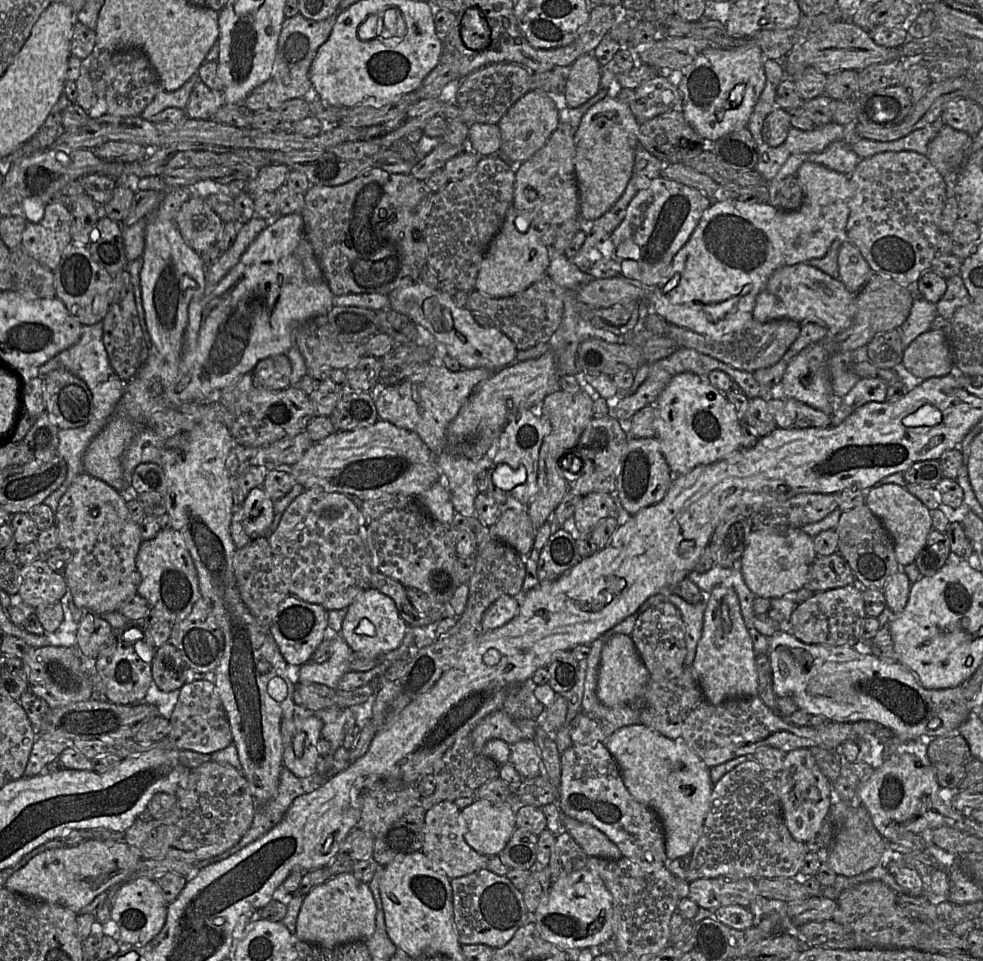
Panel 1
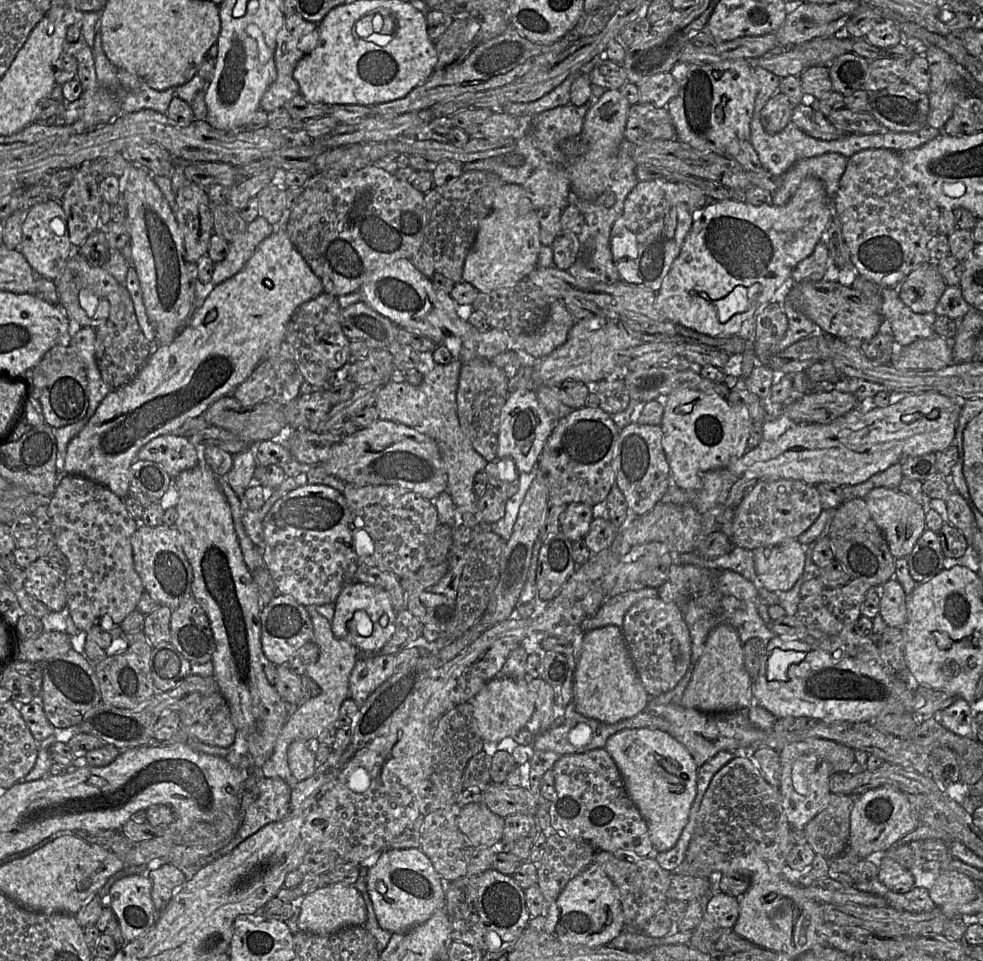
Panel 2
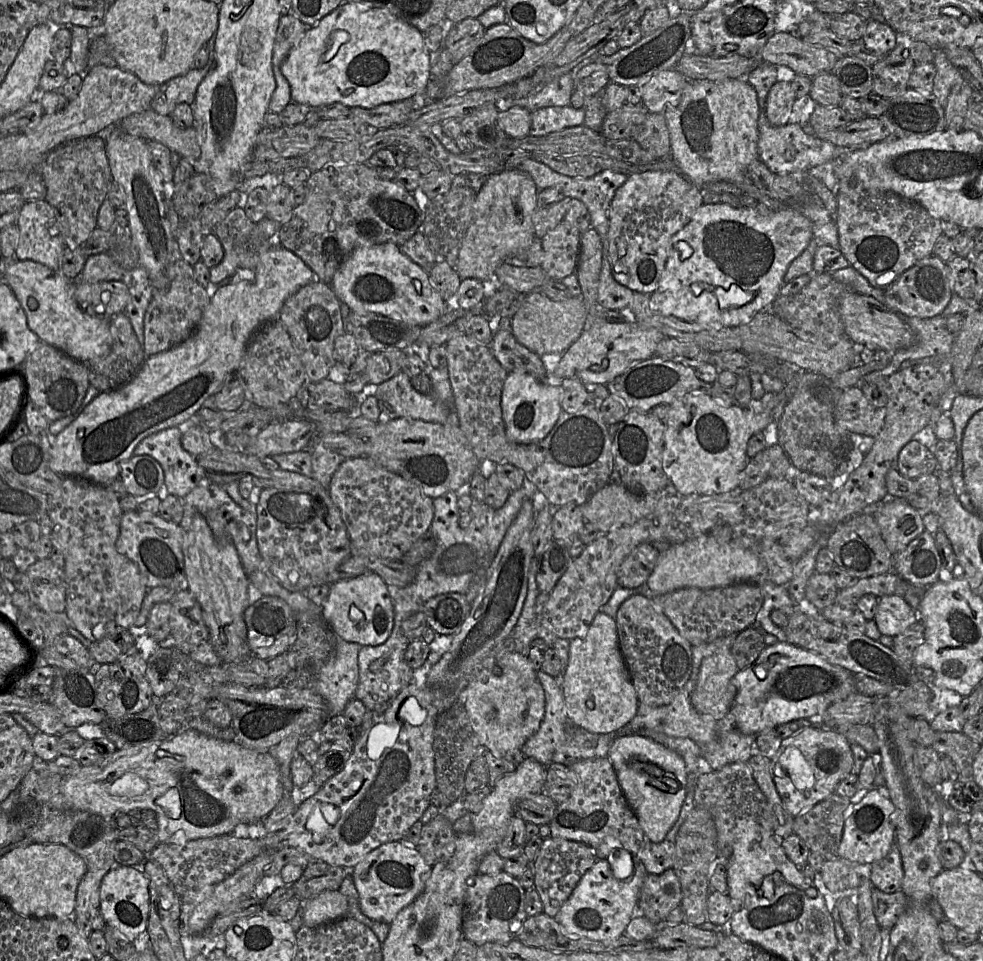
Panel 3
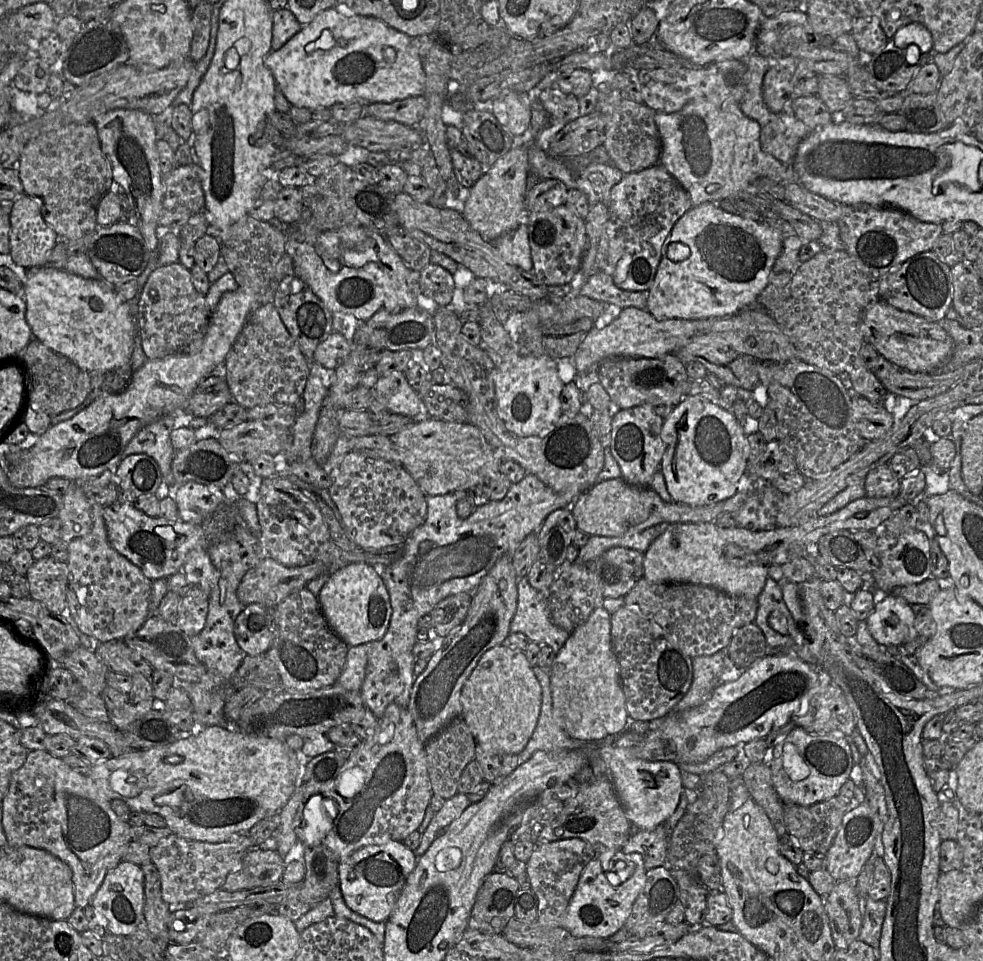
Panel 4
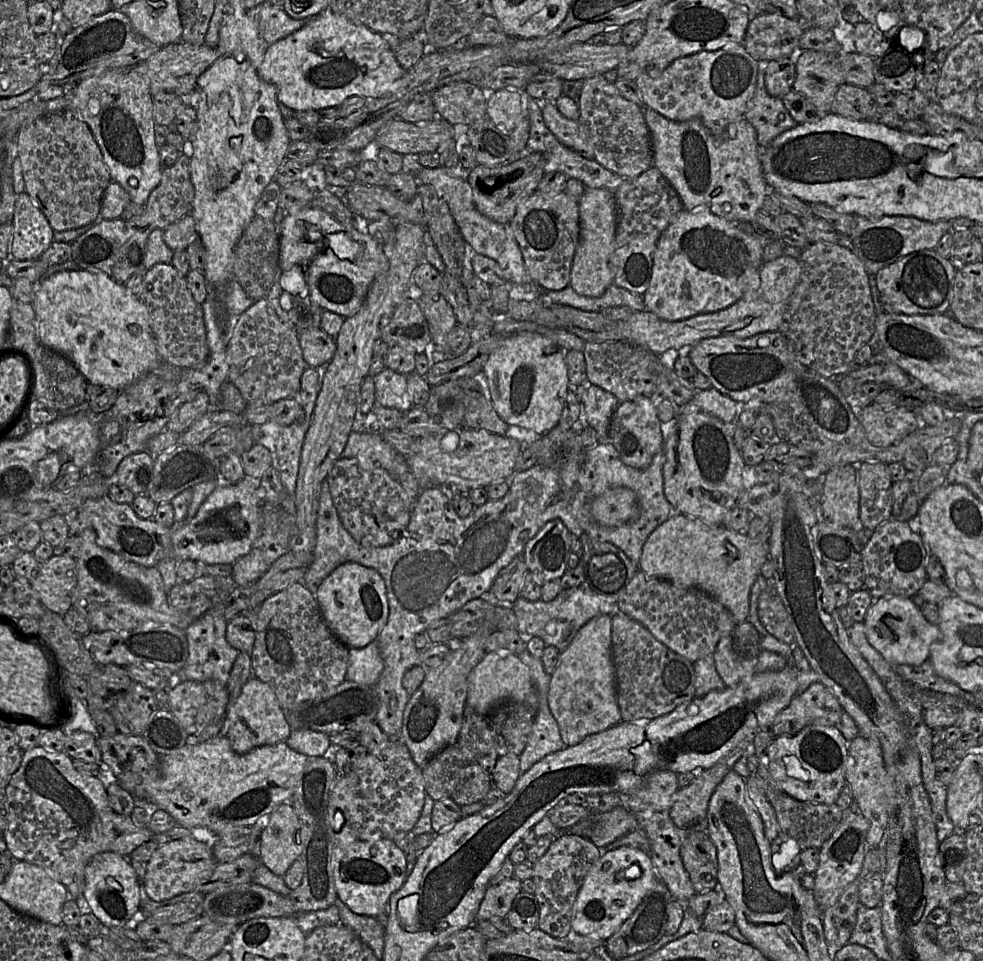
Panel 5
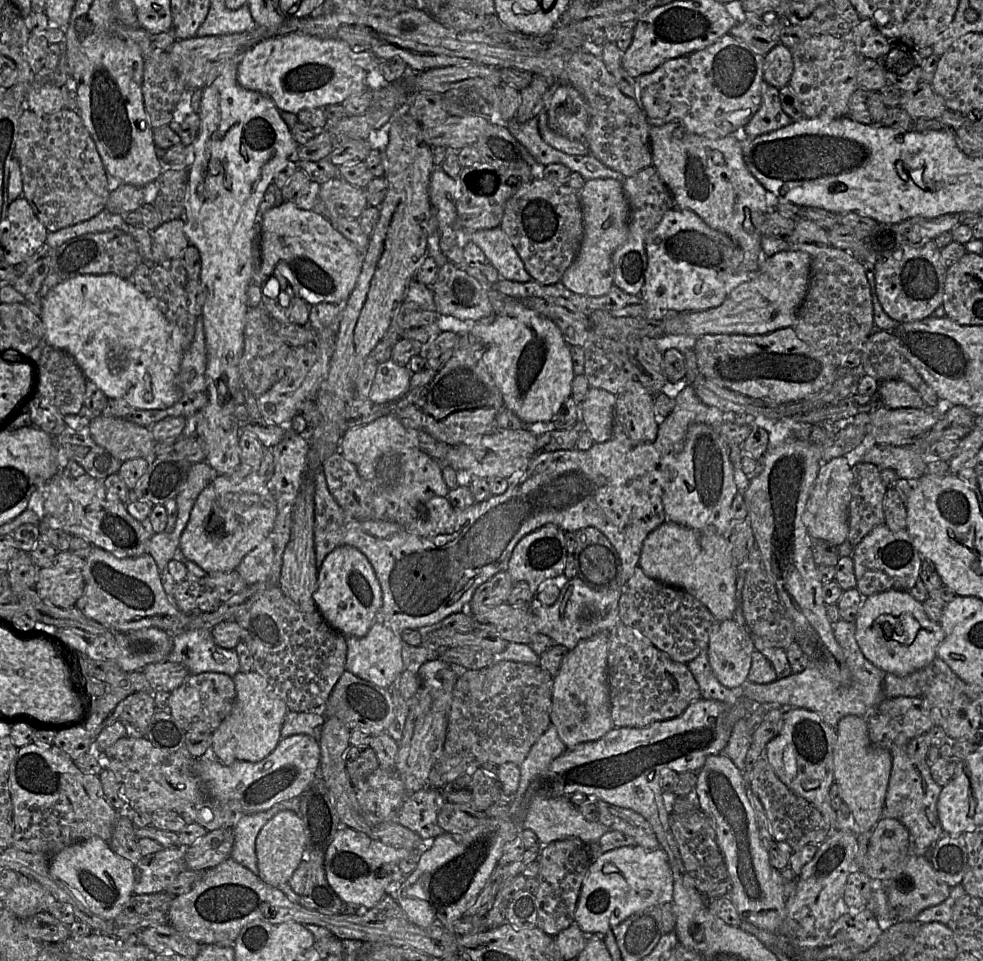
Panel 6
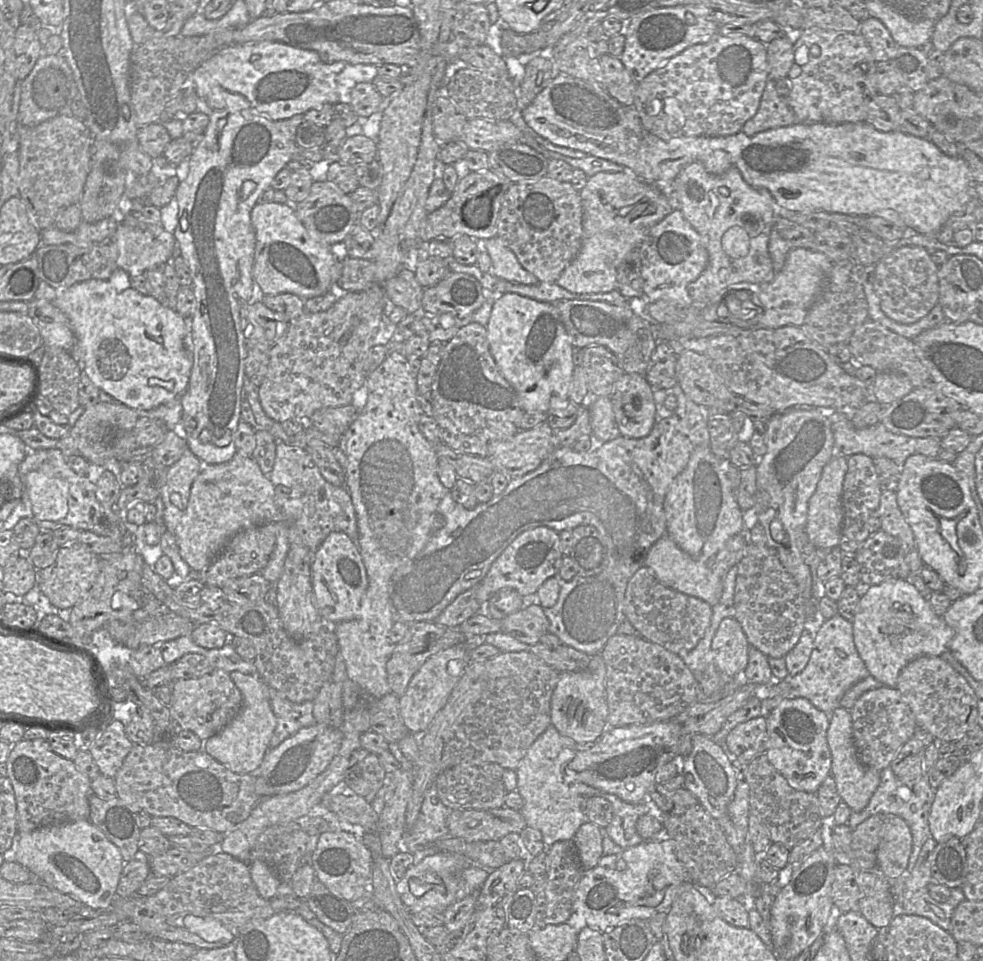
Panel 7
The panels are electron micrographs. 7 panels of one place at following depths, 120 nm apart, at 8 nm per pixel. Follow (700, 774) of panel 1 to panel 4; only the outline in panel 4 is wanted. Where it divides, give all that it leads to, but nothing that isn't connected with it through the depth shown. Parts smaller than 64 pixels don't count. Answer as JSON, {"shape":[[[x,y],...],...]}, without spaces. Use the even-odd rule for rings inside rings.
{"shape":[[[610,759],[609,776],[627,818],[641,830],[653,830],[665,823],[677,809],[683,793],[682,771],[670,761]]]}

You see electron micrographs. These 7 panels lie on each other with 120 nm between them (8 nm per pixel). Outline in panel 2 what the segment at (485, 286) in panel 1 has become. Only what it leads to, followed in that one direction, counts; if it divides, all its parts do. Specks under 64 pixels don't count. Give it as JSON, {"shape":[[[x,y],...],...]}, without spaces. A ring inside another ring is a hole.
{"shape":[[[503,182],[495,194],[491,212],[480,222],[475,242],[465,258],[462,279],[479,292],[516,285],[538,266],[542,243],[537,211],[526,190],[518,184]]]}

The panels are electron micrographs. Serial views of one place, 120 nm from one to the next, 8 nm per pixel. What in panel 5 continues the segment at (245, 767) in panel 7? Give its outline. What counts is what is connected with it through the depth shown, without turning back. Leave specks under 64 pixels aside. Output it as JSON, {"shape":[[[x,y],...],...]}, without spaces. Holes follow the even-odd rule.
{"shape":[[[255,676],[242,687],[235,701],[229,701],[225,717],[228,720],[227,737],[237,753],[246,753],[255,747],[284,742],[292,731],[288,724],[286,711],[283,709],[274,690]]]}

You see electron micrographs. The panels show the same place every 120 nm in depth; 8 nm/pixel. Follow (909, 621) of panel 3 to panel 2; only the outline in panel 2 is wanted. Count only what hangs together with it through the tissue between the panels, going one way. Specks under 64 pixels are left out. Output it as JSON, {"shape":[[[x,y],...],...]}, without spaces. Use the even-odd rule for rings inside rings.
{"shape":[[[894,577],[881,587],[880,614],[889,627],[905,626],[907,622],[907,595]]]}

